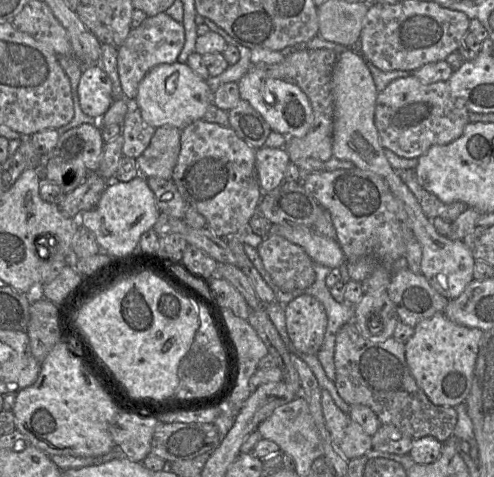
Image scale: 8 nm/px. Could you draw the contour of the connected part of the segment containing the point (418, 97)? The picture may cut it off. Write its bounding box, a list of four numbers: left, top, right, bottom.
[374,75,470,159]

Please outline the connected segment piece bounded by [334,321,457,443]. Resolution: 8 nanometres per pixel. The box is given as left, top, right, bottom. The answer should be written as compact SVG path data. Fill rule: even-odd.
M351 321L337 333L334 363L335 385L347 404L368 406L382 425L395 426L410 439L432 436L443 443L453 435L457 423L455 408L430 402L409 371L405 343L393 337L384 342L372 342L364 338L356 323Z

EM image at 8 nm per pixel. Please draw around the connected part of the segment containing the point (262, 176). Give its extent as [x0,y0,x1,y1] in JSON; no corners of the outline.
[256,146,289,193]

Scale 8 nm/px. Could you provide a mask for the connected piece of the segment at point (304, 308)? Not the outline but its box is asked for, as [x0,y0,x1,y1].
[284,294,328,355]

